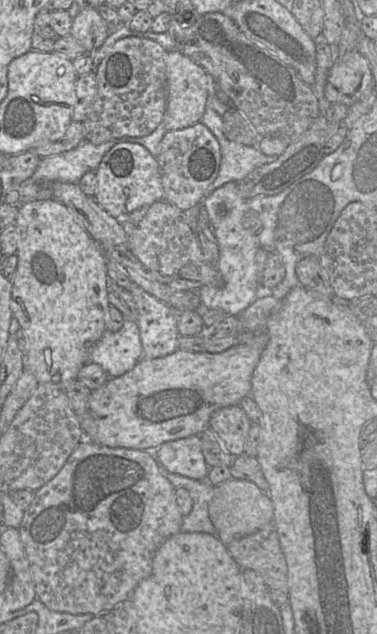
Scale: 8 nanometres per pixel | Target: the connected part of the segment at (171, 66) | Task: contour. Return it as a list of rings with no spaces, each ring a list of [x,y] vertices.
[[[142,32],[144,38],[157,41],[167,50],[166,65],[166,109],[162,123],[168,130],[187,128],[201,121],[207,108],[208,74],[189,57],[175,51],[174,42],[167,32]]]

